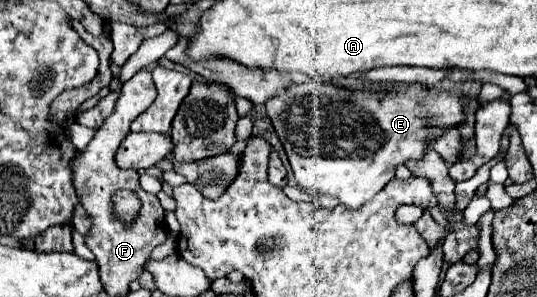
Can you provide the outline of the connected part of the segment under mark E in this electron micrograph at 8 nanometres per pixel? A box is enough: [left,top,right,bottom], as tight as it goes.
[265,79,465,209]

